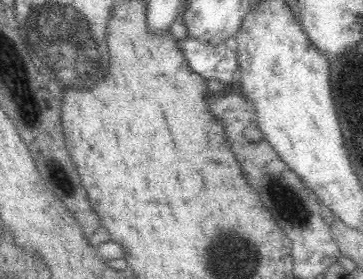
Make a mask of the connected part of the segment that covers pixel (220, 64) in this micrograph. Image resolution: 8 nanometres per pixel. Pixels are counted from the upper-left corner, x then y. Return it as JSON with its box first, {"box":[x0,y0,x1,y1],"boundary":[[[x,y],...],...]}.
{"box":[179,36,239,86],"boundary":[[[185,36],[179,41],[185,60],[195,74],[204,79],[219,80],[235,86],[235,74],[239,70],[236,49],[229,42],[211,43],[197,37]]]}

